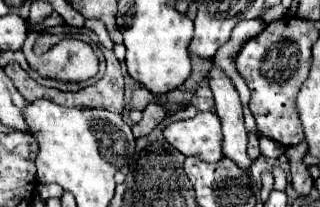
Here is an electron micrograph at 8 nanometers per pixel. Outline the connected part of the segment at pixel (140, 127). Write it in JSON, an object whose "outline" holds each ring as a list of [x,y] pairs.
{"outline":[[[150,103],[150,105],[144,109],[144,117],[142,117],[142,121],[140,121],[140,123],[136,123],[136,125],[132,127],[134,137],[138,139],[138,137],[148,135],[148,131],[152,131],[152,129],[154,129],[154,127],[164,119],[164,117],[166,117],[164,107],[156,105],[156,103]]]}

